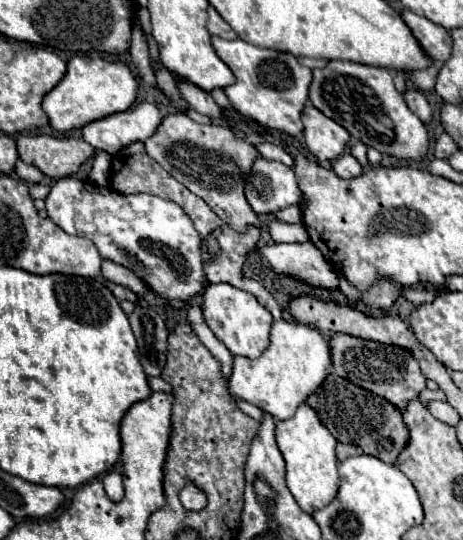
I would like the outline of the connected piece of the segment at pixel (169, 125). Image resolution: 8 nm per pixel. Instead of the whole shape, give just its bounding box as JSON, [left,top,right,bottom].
[144,113,260,231]

